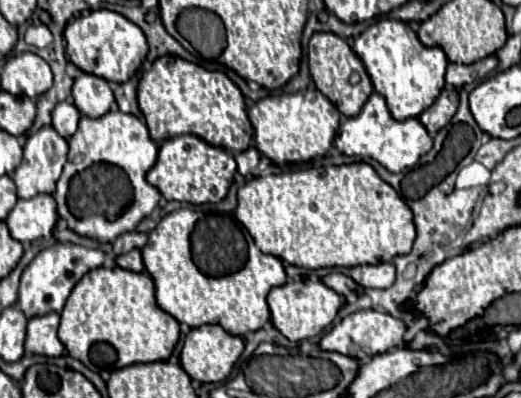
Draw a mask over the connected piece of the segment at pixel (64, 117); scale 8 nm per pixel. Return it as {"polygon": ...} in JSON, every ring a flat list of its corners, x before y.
{"polygon":[[70,100,58,102,56,108,52,110,52,126,62,138,70,138,76,132,78,120,80,120,80,112]]}

